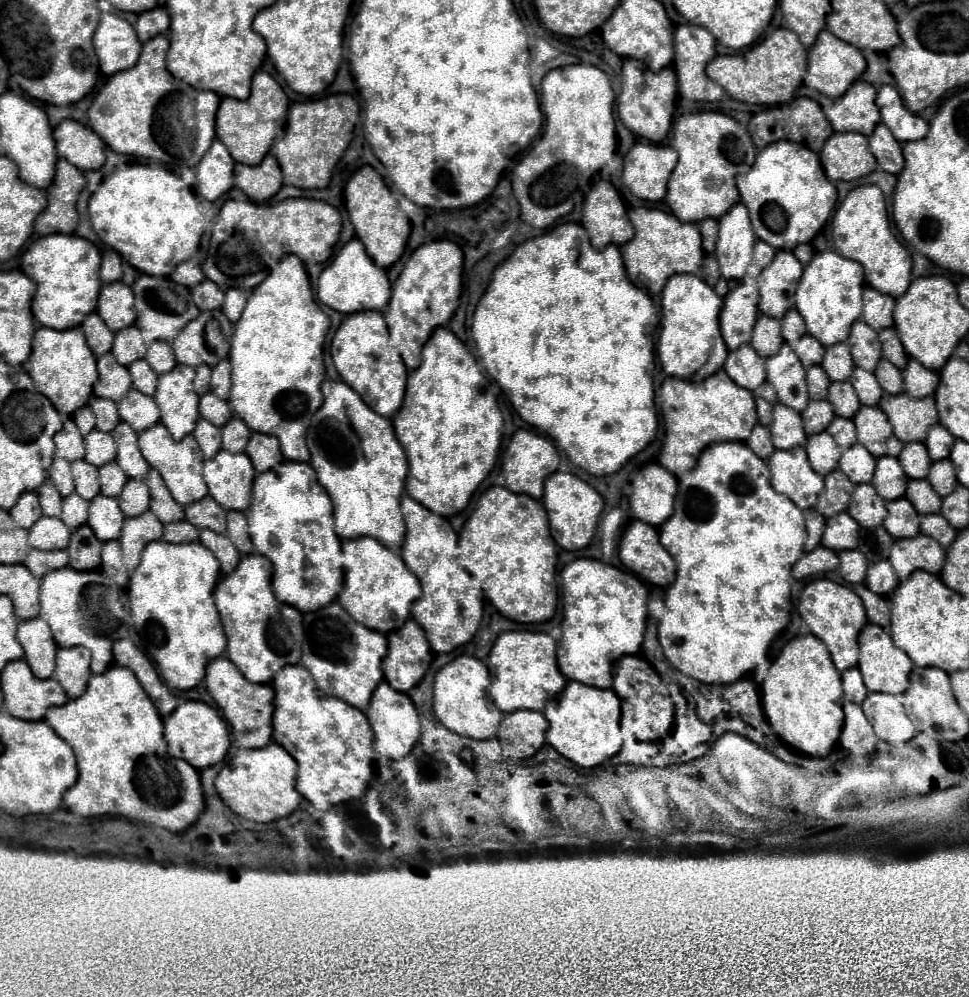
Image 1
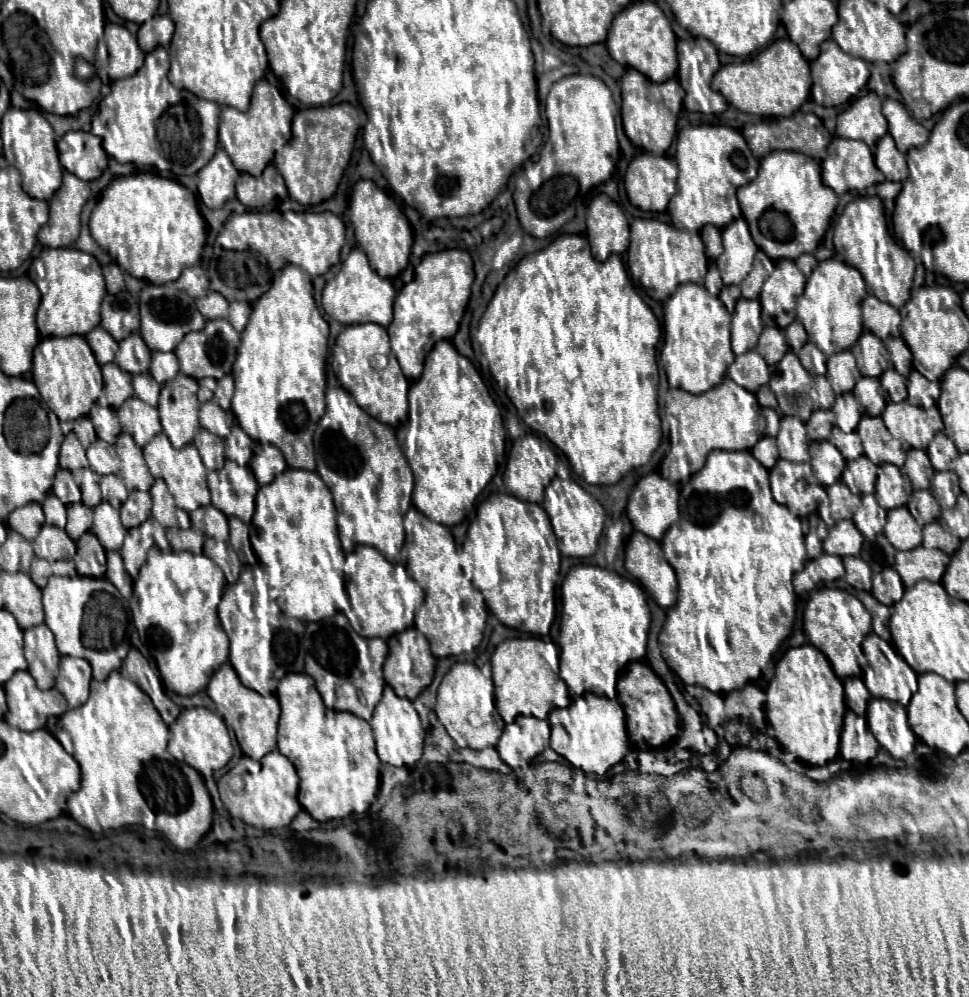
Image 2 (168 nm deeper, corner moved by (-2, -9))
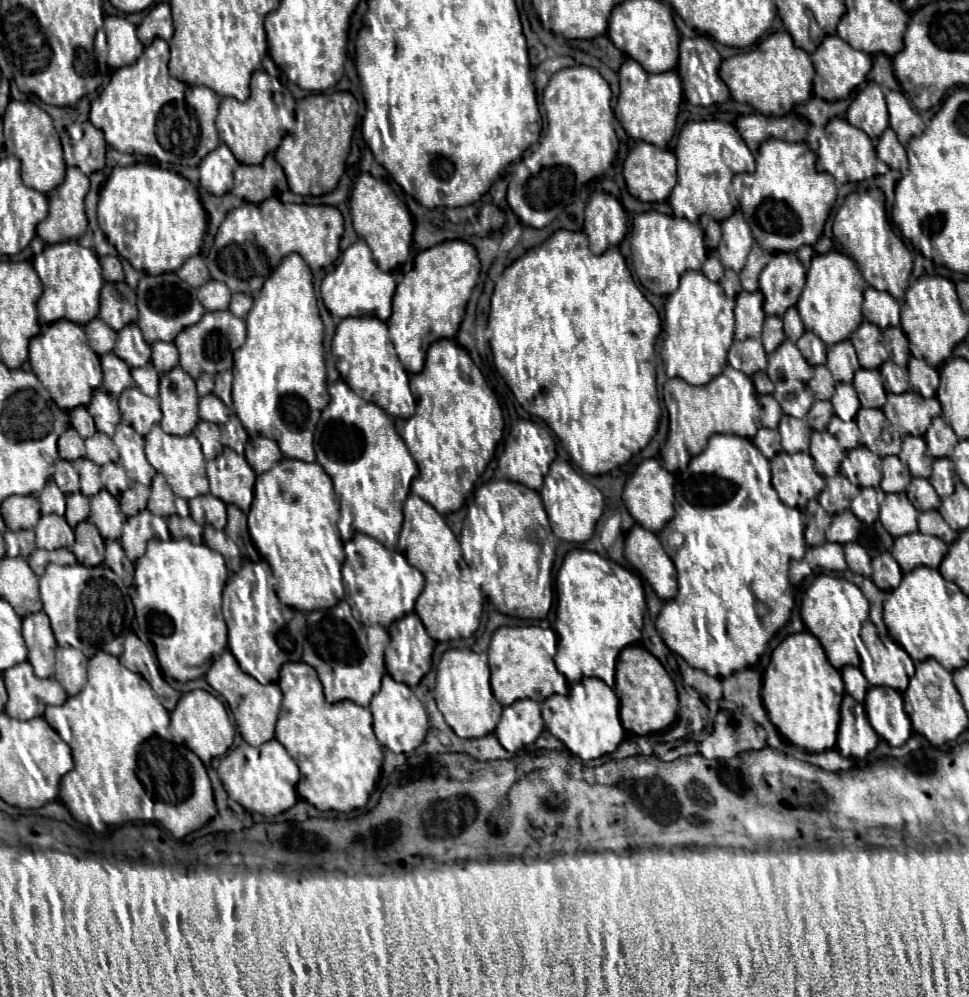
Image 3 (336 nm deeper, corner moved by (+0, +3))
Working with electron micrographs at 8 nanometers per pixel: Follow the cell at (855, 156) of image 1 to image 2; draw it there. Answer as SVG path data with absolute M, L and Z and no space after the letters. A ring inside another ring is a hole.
M833 136L827 158L823 160L823 182L837 194L845 194L885 182L885 176L875 166L867 144Z

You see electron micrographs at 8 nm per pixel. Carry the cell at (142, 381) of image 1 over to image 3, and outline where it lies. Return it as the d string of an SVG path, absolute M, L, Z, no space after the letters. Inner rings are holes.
M147 364L145 368L131 368L131 376L135 380L135 386L141 392L157 398L157 394L159 394L159 374L153 368L153 364Z

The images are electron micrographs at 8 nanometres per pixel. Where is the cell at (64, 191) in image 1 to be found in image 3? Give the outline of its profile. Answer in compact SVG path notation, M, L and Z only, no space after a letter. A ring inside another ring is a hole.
M69 166L63 184L47 194L49 216L37 226L37 236L47 244L83 236L87 228L87 216L83 206L87 192L89 178L79 168Z

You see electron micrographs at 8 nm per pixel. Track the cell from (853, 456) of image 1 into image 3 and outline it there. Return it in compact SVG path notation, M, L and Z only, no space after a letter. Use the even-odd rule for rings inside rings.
M857 446L847 452L847 456L841 464L841 474L845 474L851 484L879 488L881 458L873 452L869 452L869 448Z

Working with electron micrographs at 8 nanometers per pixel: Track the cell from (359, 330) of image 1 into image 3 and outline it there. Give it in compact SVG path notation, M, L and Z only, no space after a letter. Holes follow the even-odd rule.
M375 316L343 318L335 330L331 354L337 360L337 370L343 380L367 402L377 404L395 418L411 418L415 412L415 398L409 390L409 376L403 370L387 332L387 324Z

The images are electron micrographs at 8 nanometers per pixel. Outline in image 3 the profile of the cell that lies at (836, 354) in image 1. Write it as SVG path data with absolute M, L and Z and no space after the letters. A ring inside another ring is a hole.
M849 340L837 342L827 348L827 368L831 370L833 378L837 382L851 382L855 376L855 370L859 368L855 348Z

